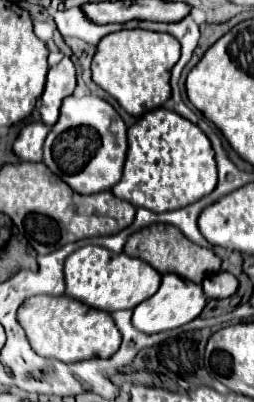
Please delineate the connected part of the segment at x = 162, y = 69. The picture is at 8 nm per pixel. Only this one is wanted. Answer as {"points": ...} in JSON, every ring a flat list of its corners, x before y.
{"points":[[123,29,105,35,93,55,93,81,111,97,115,97,129,115,145,115,147,111,163,107,163,103,171,97,169,75,173,65,179,61,179,49,179,41,169,33]]}

